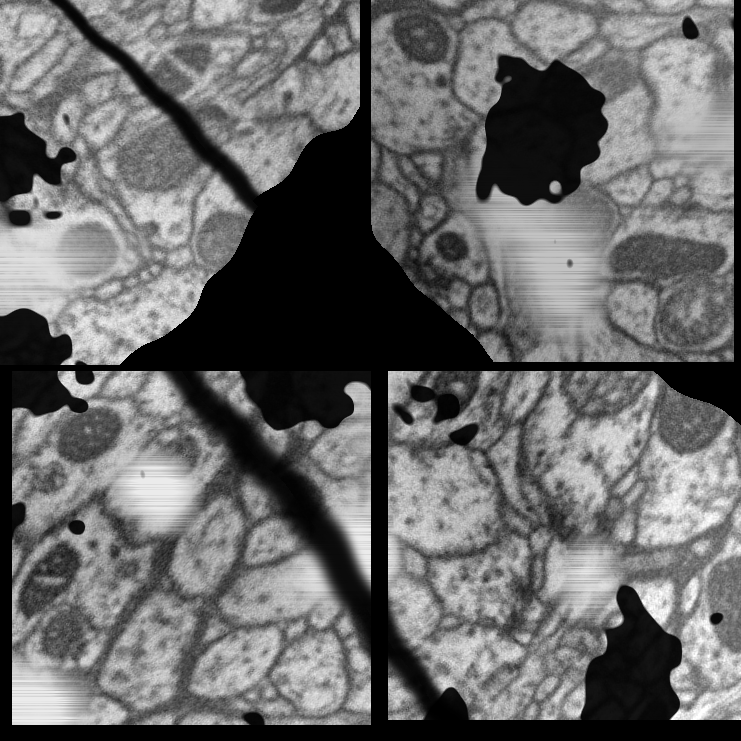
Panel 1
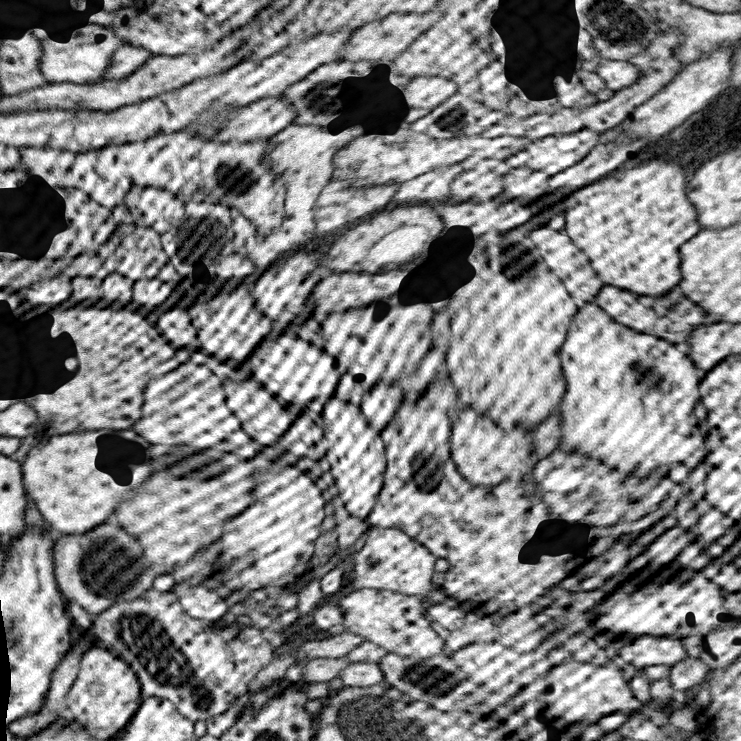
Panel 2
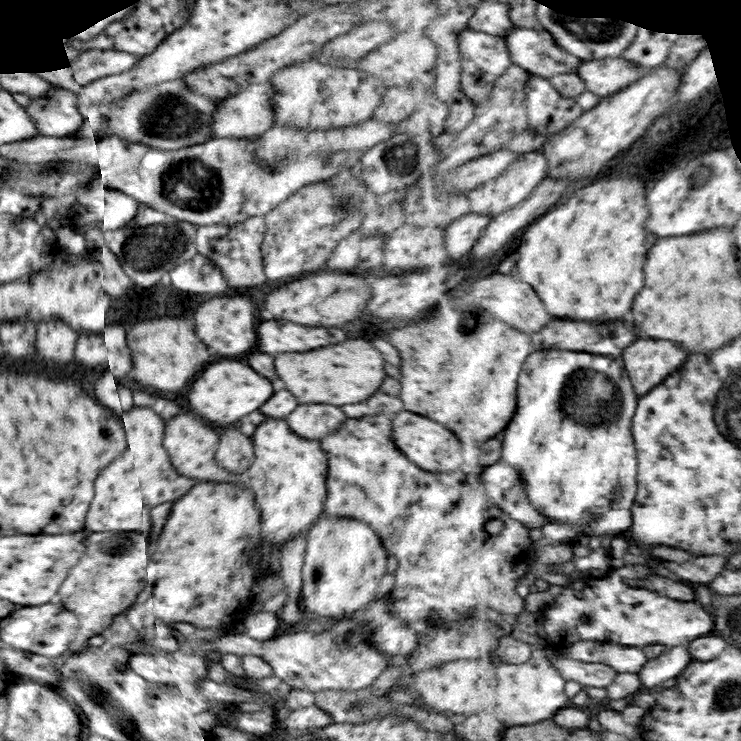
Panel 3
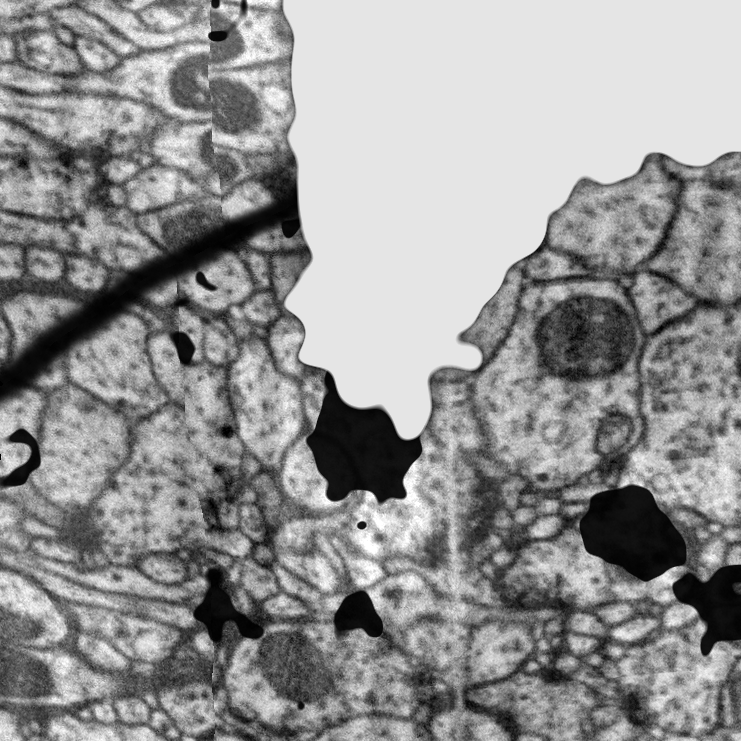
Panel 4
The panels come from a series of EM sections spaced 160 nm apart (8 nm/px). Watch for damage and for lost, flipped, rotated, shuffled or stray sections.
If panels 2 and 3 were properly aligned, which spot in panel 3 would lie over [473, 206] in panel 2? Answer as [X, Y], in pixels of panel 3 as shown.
[420, 265]

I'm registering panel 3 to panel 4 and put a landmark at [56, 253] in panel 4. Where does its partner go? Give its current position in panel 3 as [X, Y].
[24, 328]

